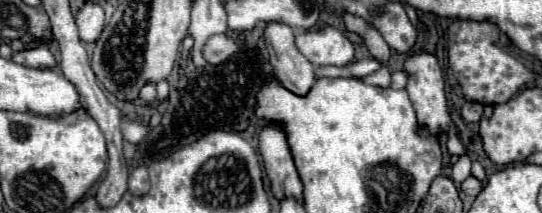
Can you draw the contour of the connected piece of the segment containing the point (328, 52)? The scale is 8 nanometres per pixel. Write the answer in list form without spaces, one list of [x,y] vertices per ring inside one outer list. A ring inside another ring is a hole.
[[[325,25],[321,29],[305,31],[295,37],[297,49],[313,65],[335,65],[345,67],[355,61],[355,43],[345,37],[343,31]]]

